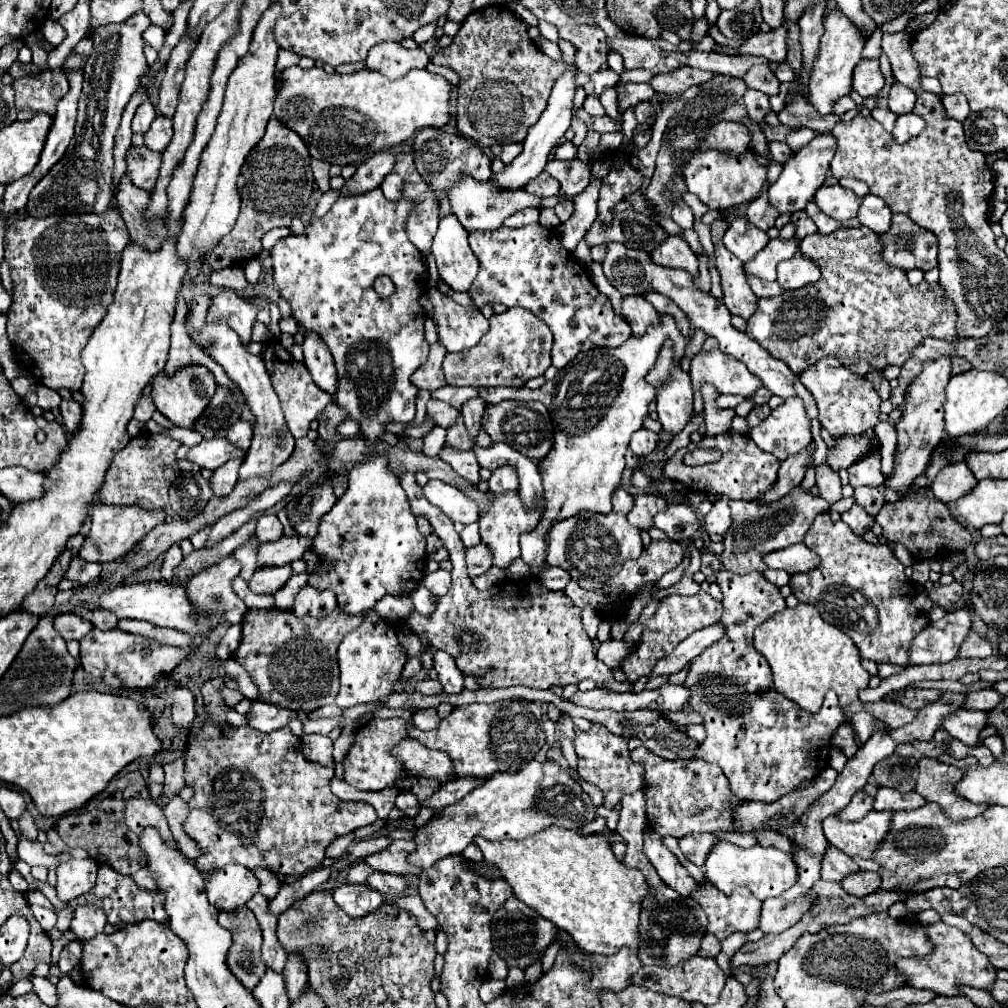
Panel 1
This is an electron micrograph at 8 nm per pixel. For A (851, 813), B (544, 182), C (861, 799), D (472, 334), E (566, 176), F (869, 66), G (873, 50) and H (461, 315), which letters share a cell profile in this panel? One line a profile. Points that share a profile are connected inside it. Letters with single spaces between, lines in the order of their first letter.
A C
B
D H
E
F
G

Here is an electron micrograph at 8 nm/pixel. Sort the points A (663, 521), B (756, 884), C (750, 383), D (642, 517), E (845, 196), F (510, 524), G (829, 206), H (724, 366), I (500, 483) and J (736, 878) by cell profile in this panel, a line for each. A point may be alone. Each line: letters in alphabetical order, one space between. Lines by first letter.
A
B J
C H
D
E G
F
I

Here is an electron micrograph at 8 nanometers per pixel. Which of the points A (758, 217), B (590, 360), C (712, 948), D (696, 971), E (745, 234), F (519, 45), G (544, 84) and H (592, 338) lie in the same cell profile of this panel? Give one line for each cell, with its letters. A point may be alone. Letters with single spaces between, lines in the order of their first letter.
A
B
C
D
E
F G
H

